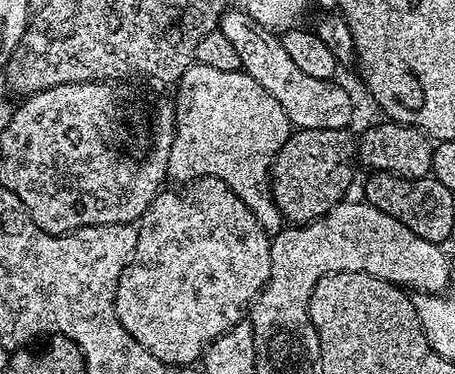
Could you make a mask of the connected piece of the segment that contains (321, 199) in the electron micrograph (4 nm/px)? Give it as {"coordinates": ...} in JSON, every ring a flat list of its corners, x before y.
{"coordinates":[[296,129,288,136,286,145,278,149,272,163,272,196,278,209,284,214,289,224,312,223,315,219,330,213,345,198,348,186,352,183,352,166,357,166,358,143,352,139,351,130,338,129]]}

